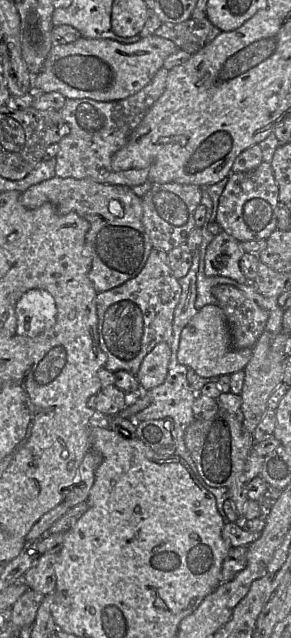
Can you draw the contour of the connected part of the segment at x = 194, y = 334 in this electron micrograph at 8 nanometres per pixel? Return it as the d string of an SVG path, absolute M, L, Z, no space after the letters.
M209 304L199 309L197 314L183 328L177 353L177 359L180 364L193 369L199 376L206 378L231 375L242 371L251 357L252 349L238 349L233 345L225 314L219 306L214 304Z

